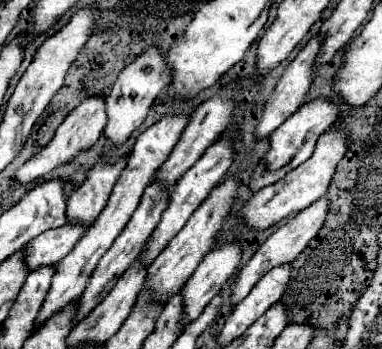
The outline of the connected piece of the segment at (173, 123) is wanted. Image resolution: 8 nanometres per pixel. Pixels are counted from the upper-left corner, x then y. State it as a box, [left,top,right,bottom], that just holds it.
[38,116,188,324]

